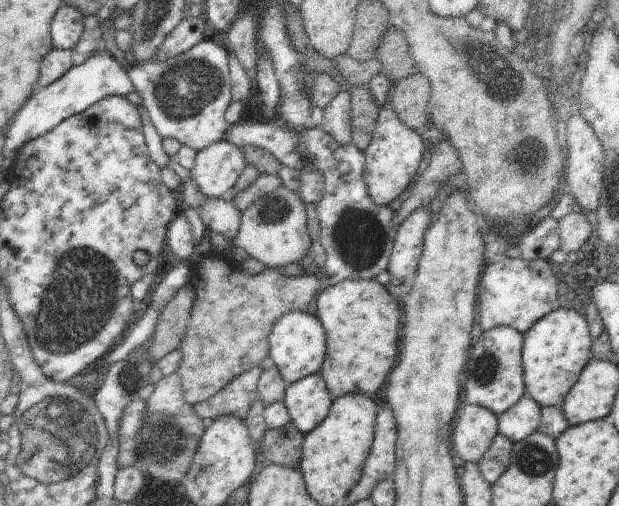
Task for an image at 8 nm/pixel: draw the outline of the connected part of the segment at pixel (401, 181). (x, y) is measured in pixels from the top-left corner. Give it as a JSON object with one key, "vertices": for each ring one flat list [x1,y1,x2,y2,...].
{"vertices":[[388,99,380,108,373,137,364,151,364,180,372,200,380,206,388,206,391,201,395,201,411,183,414,183,417,168,426,153,423,138,399,119]]}

